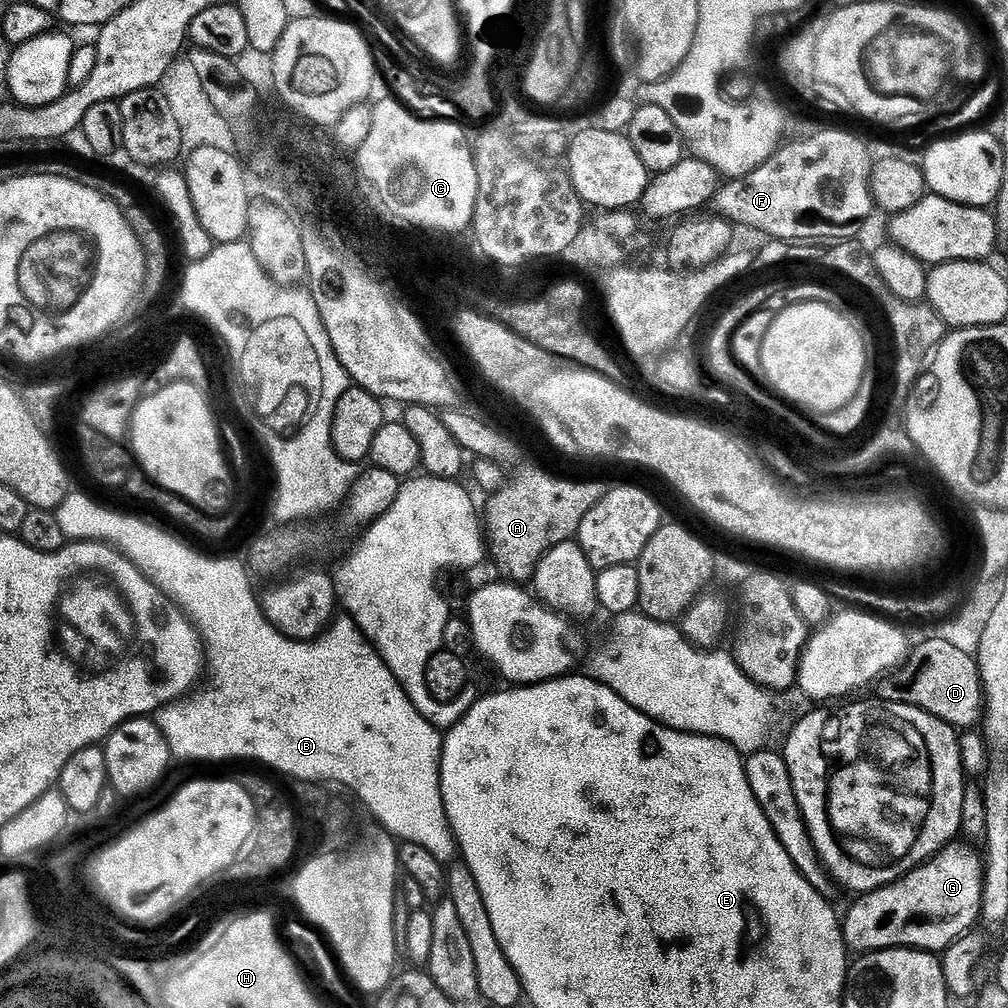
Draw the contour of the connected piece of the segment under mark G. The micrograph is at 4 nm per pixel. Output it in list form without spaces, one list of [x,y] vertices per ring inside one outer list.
[[[944,848],[921,868],[894,884],[859,897],[848,913],[843,913],[844,942],[849,953],[883,952],[885,948],[915,948],[943,953],[961,936],[971,933],[980,920],[984,865],[968,848]]]

